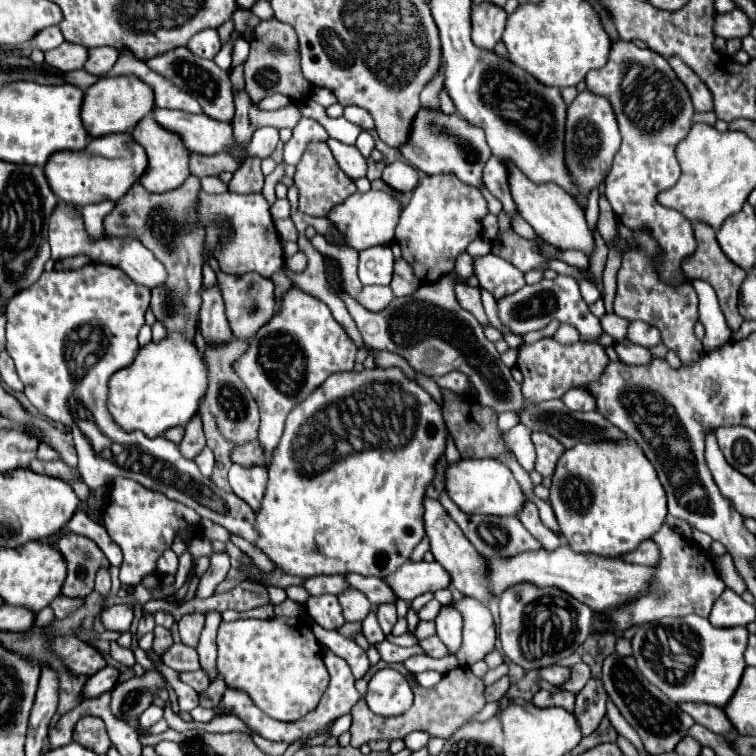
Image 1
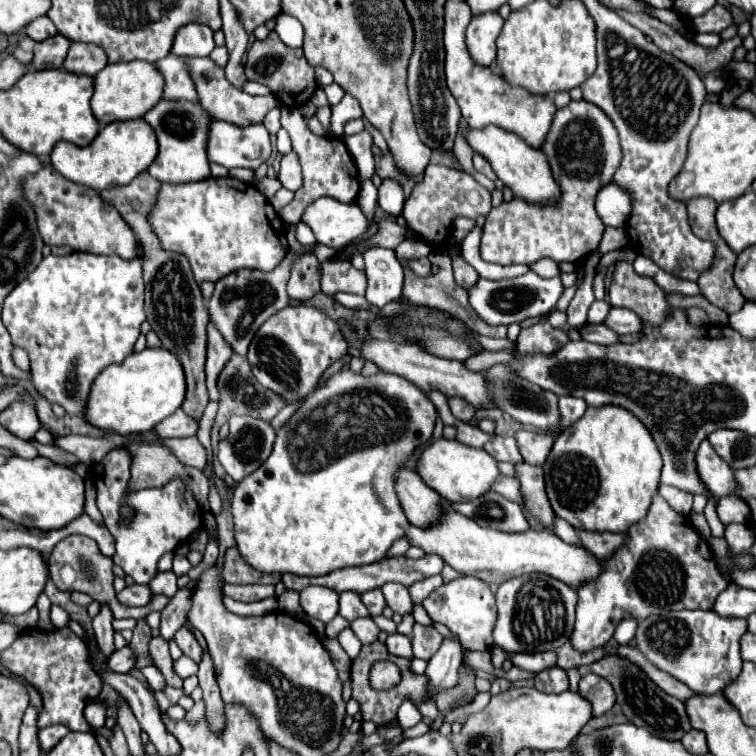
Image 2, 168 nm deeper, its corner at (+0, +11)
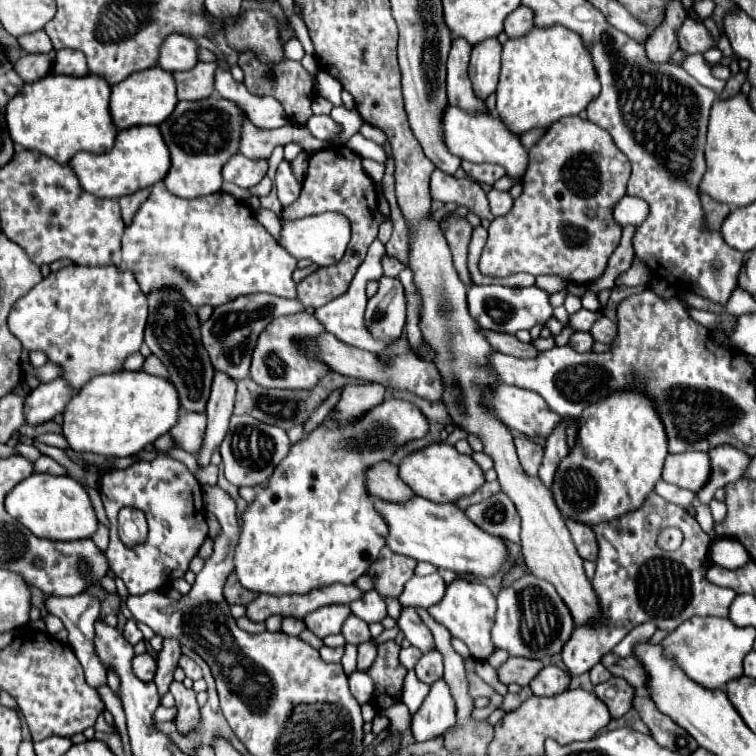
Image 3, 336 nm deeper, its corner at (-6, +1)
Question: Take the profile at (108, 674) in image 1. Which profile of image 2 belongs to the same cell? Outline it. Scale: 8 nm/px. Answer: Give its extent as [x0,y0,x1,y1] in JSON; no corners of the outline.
[106,646,134,672]

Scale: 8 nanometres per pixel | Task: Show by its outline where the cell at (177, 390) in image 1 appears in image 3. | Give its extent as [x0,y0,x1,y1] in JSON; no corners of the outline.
[62,372,180,458]

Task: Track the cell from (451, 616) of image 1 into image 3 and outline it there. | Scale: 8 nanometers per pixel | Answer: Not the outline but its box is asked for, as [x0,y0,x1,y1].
[414,680,454,740]

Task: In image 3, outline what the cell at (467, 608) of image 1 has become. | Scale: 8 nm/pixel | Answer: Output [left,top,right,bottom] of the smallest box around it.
[428,578,496,660]

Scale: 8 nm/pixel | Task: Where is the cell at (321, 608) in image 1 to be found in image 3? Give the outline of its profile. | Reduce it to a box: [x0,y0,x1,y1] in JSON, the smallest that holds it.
[304,606,350,638]

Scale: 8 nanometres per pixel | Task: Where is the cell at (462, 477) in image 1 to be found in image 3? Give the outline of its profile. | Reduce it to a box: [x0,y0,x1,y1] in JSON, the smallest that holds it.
[398,444,482,502]

